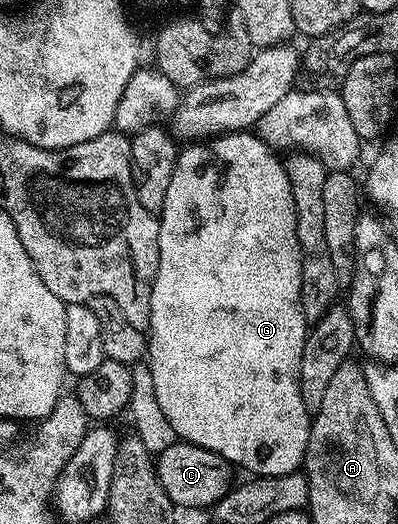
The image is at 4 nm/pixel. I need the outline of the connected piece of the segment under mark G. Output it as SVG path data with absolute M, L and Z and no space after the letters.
M238 132L236 134L218 134L215 138L193 140L189 146L180 151L175 164L175 172L171 172L171 185L167 188L167 196L163 200L163 208L159 211L159 264L155 272L155 284L151 288L151 324L147 331L147 365L151 372L151 384L155 384L155 397L159 400L159 408L163 408L163 416L167 416L171 428L175 428L178 439L182 442L190 442L199 448L207 448L229 461L229 465L238 471L246 470L246 475L258 478L274 478L275 476L287 476L296 474L302 469L303 456L307 452L307 440L309 439L309 423L311 411L301 405L301 393L299 392L299 364L303 360L303 344L307 333L307 323L301 307L301 253L299 252L299 240L295 236L295 200L291 196L291 184L287 180L285 163L275 153L273 147L267 145L262 138L258 138L253 132Z

